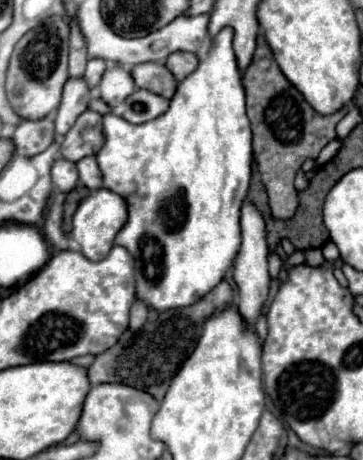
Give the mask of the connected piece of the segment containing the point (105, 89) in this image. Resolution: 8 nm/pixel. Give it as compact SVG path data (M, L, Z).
M112 64L100 82L100 96L108 106L118 106L122 104L134 90L134 78L130 78L130 70L124 68L122 64Z

